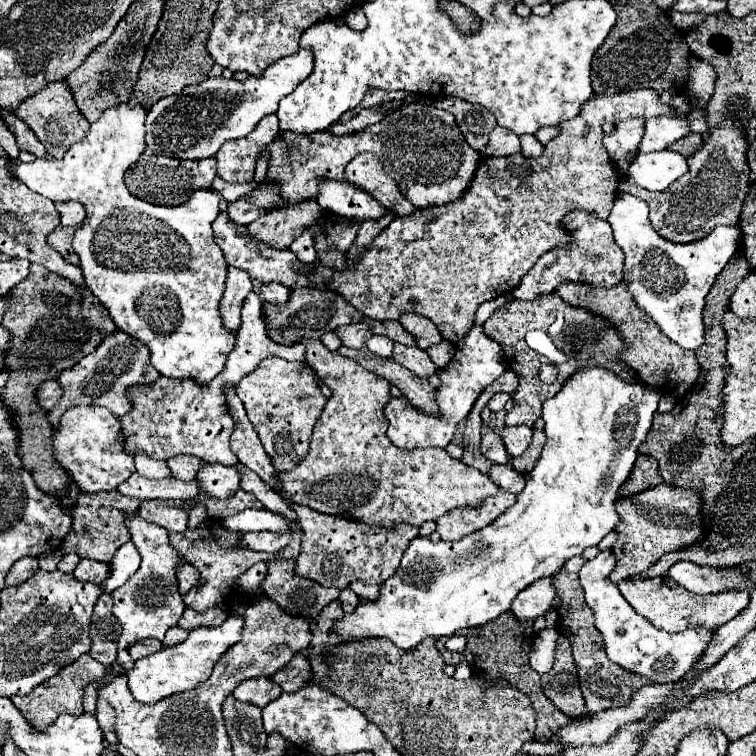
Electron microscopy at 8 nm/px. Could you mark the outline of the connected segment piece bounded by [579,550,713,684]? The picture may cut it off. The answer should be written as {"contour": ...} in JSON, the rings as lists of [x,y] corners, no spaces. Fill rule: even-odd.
{"contour":[[[611,550],[599,552],[593,560],[585,562],[579,570],[579,580],[585,592],[585,602],[593,610],[595,626],[605,638],[605,648],[609,660],[623,666],[625,670],[647,676],[655,684],[677,682],[689,674],[689,670],[703,656],[707,642],[711,642],[713,632],[709,628],[687,628],[683,632],[671,634],[665,630],[657,630],[649,620],[639,616],[629,602],[621,596],[619,588],[609,580],[609,574],[615,568],[615,556]]]}

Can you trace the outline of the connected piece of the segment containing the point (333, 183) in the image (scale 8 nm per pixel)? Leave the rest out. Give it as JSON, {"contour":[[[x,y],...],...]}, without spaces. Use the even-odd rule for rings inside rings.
{"contour":[[[321,180],[317,202],[325,212],[359,222],[379,220],[379,216],[385,216],[383,204],[379,204],[371,194],[347,184],[345,180]]]}

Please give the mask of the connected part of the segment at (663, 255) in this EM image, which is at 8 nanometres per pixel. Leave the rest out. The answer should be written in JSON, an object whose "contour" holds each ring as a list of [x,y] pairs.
{"contour":[[[617,198],[607,222],[613,228],[615,242],[625,254],[625,276],[629,280],[629,292],[633,294],[637,306],[641,310],[647,310],[647,314],[655,320],[659,329],[673,342],[687,348],[687,350],[697,350],[703,344],[703,306],[705,306],[705,296],[711,290],[717,274],[725,268],[729,258],[739,250],[741,244],[741,230],[737,226],[719,226],[715,228],[707,238],[691,242],[691,244],[675,244],[665,238],[661,238],[649,224],[649,208],[643,200],[639,198]]]}

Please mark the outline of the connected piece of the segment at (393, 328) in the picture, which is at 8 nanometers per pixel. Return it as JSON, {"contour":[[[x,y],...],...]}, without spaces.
{"contour":[[[397,320],[371,322],[371,324],[369,324],[369,330],[371,330],[373,334],[387,336],[387,338],[391,338],[393,342],[401,342],[401,344],[405,344],[405,346],[415,346],[415,338],[413,338],[411,334],[407,334]]]}

